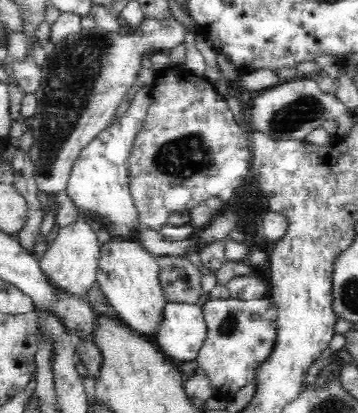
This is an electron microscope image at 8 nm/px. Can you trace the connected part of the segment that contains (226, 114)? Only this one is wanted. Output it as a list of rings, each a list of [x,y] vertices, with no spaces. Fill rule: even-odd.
[[[183,66],[163,70],[151,86],[151,103],[145,124],[139,128],[128,158],[128,177],[138,222],[159,231],[168,223],[171,211],[187,209],[209,197],[217,197],[225,204],[232,203],[251,178],[251,133],[243,130],[215,86],[205,76],[199,77]]]

